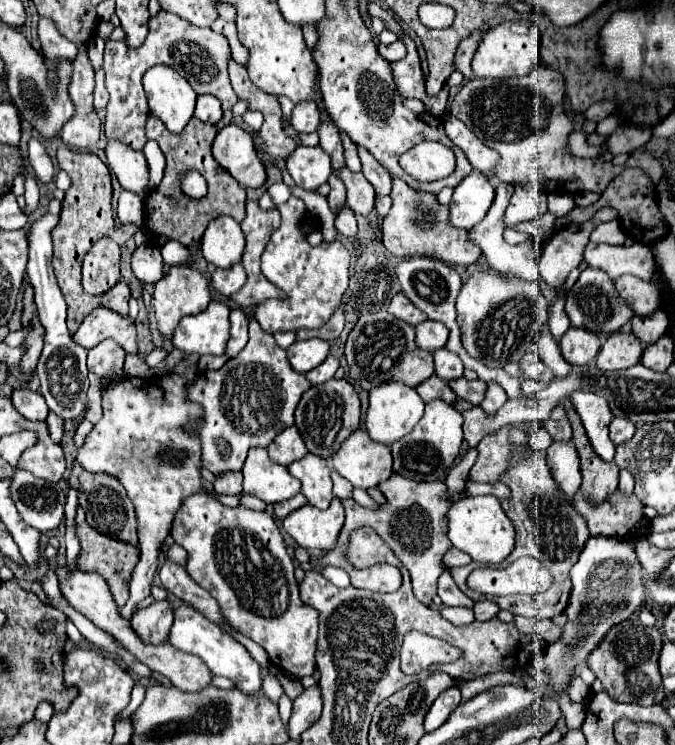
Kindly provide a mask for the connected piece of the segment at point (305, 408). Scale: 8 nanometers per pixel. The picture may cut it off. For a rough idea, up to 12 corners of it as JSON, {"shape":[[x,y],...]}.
{"shape":[[347,380],[311,386],[295,410],[307,450],[331,458],[359,428]]}

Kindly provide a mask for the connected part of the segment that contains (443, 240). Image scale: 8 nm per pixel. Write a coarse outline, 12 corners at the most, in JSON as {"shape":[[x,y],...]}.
{"shape":[[393,178],[383,244],[399,258],[481,260],[449,206]]}

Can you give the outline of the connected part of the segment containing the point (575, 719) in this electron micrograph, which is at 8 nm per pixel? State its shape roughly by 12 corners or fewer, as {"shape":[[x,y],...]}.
{"shape":[[561,698],[567,728],[579,728],[585,720],[585,708]]}

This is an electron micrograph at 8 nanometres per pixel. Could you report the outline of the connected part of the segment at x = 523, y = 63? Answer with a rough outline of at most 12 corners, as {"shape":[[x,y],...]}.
{"shape":[[533,22],[491,28],[475,78],[529,74],[539,56]]}

